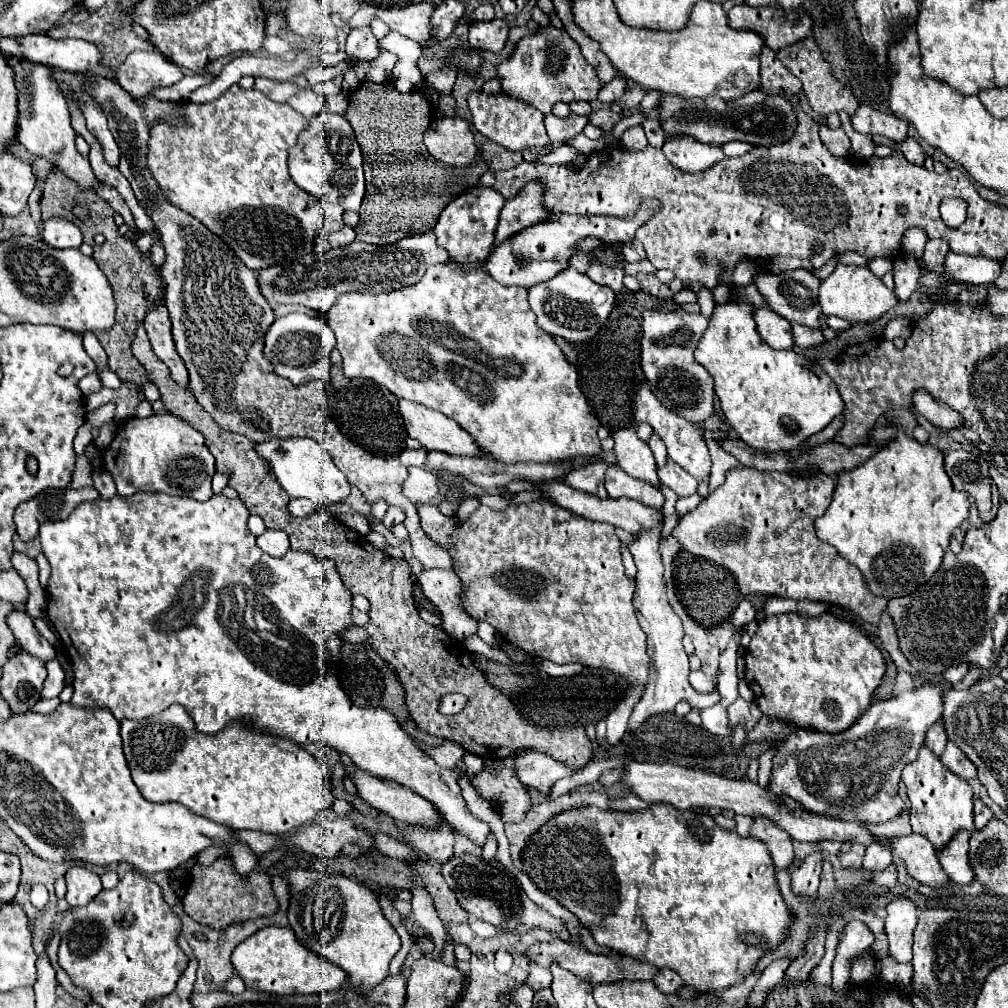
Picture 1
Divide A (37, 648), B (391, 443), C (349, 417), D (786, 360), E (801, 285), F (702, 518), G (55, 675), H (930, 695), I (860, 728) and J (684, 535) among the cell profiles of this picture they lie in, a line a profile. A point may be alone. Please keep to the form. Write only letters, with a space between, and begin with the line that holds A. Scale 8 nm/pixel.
A
B C
D
E
F J
G
H I

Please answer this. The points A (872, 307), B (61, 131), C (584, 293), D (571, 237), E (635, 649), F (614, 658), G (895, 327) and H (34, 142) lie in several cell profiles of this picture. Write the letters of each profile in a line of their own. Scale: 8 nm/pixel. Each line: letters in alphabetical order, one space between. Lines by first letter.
A
B H
C
D
E F
G

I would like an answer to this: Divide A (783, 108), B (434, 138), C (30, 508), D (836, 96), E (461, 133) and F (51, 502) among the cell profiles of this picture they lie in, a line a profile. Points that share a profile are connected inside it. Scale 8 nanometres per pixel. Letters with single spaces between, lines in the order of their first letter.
A
B E
C F
D

